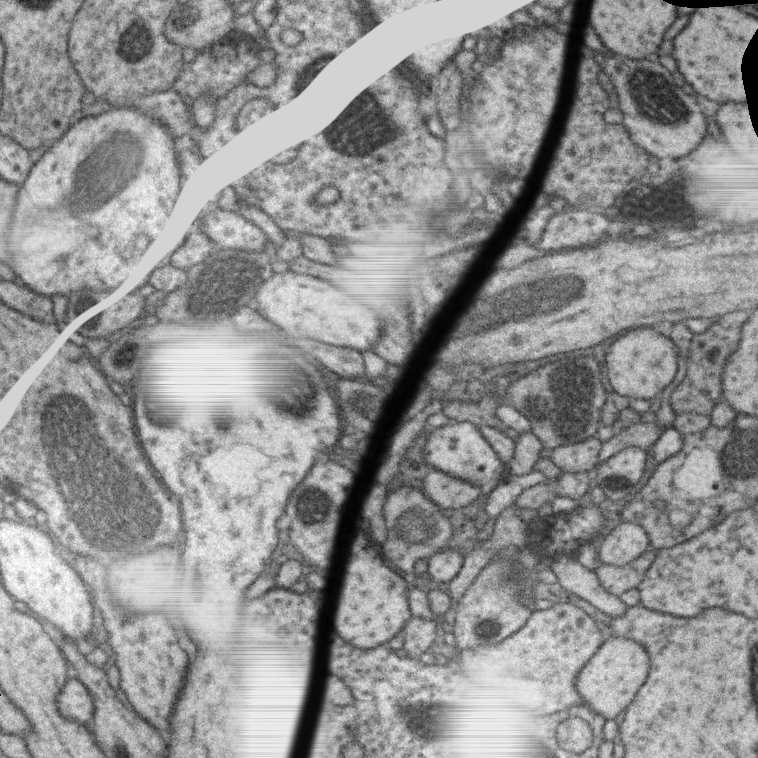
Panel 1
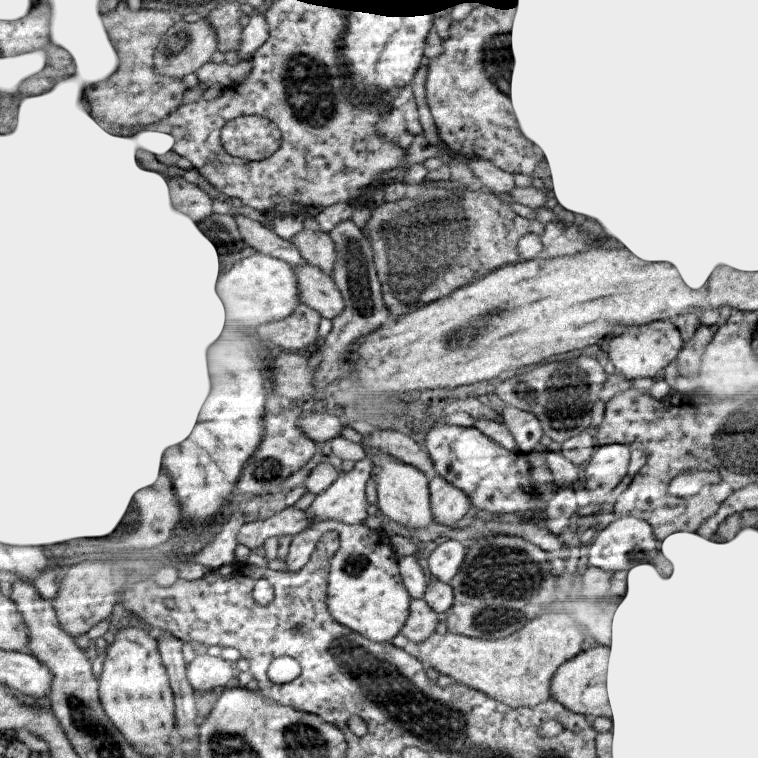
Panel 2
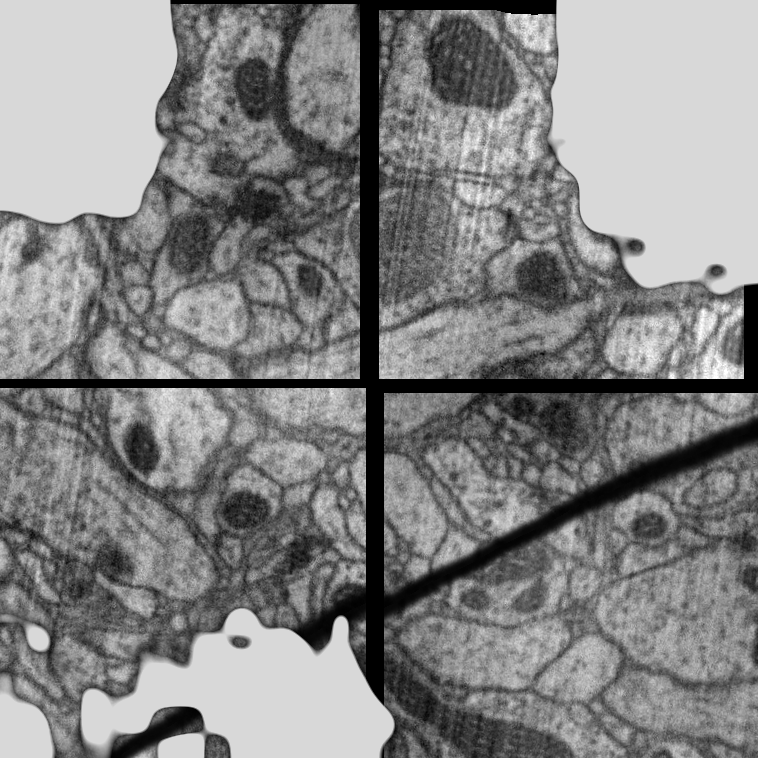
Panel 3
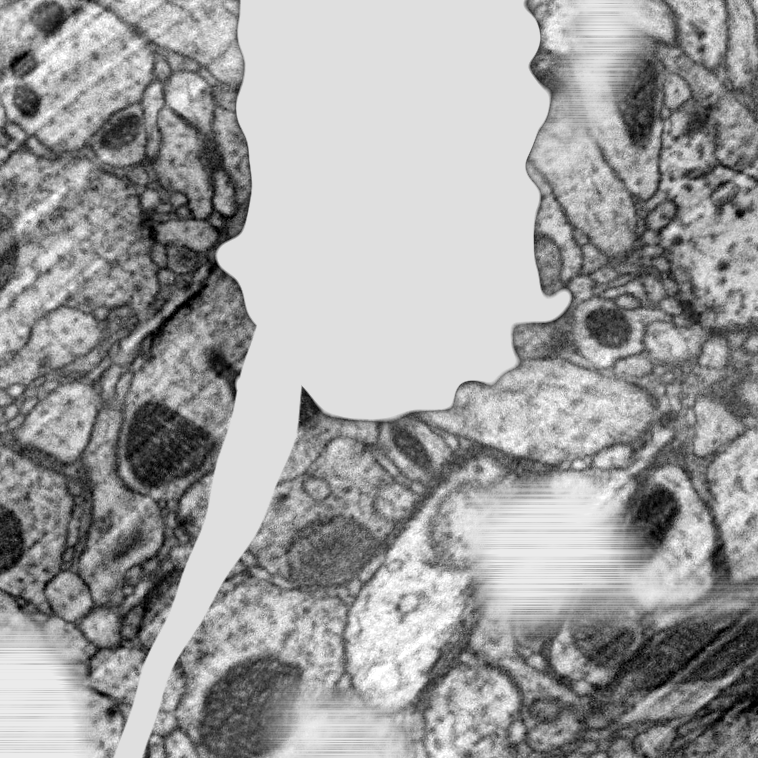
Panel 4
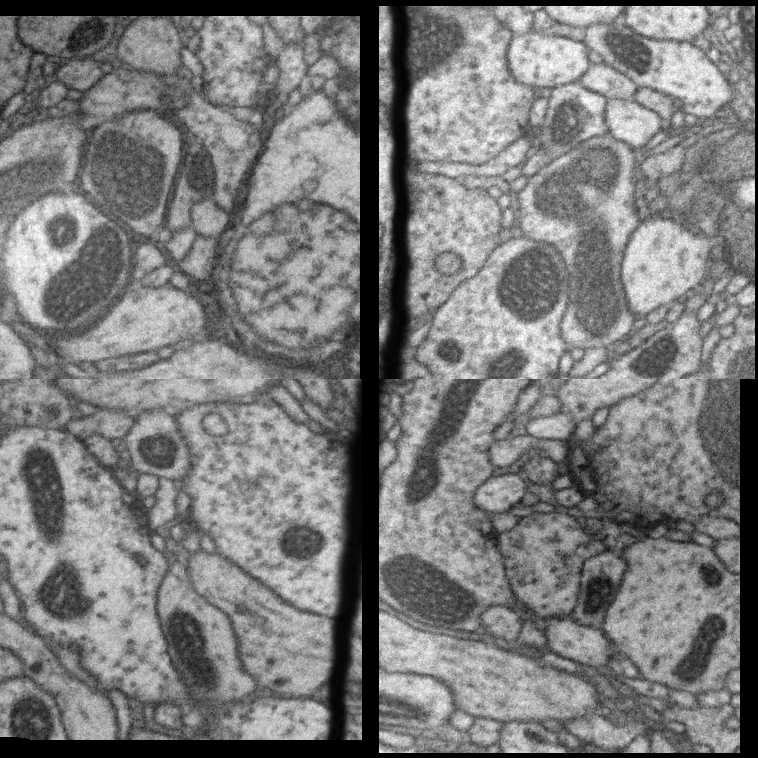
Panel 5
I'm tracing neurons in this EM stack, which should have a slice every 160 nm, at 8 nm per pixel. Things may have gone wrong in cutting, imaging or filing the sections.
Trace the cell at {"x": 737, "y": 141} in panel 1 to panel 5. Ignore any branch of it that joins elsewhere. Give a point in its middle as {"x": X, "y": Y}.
{"x": 679, "y": 69}

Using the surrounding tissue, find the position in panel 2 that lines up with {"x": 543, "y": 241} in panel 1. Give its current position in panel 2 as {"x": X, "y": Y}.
{"x": 557, "y": 239}

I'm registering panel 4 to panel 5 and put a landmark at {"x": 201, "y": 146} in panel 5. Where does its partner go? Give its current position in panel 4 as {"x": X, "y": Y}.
{"x": 527, "y": 656}

